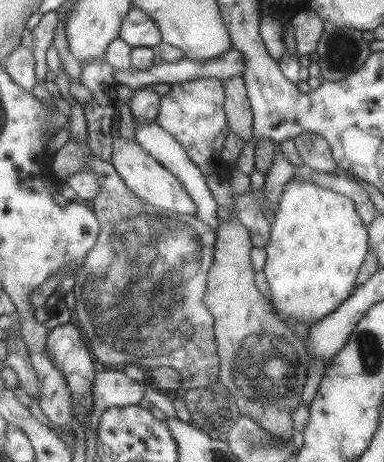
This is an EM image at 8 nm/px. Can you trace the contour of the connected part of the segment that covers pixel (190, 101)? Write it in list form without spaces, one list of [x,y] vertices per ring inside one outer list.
[[[217,77],[199,78],[170,86],[171,90],[162,98],[156,122],[185,146],[189,157],[201,168],[205,177],[210,174],[229,177],[232,168],[221,158],[225,140],[231,134],[230,120],[226,114],[227,88],[224,80]]]

